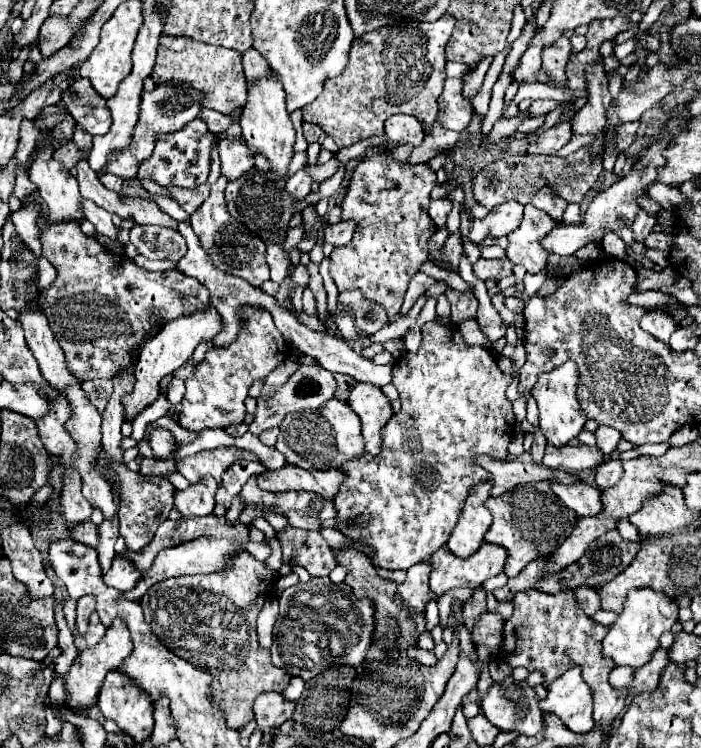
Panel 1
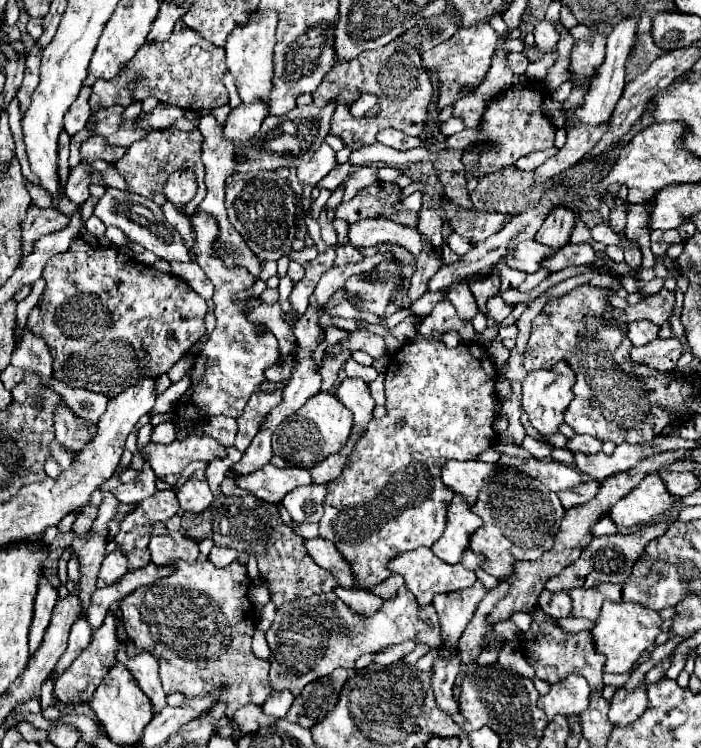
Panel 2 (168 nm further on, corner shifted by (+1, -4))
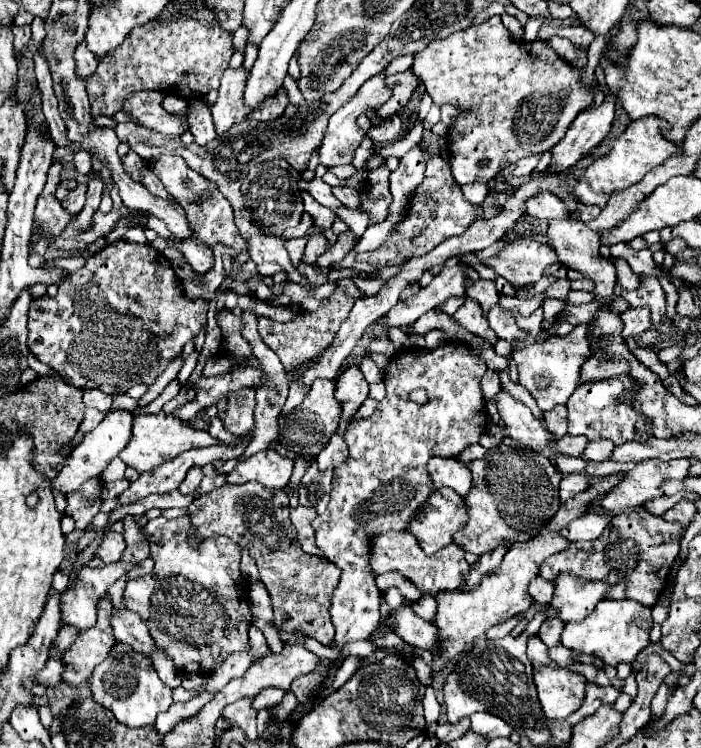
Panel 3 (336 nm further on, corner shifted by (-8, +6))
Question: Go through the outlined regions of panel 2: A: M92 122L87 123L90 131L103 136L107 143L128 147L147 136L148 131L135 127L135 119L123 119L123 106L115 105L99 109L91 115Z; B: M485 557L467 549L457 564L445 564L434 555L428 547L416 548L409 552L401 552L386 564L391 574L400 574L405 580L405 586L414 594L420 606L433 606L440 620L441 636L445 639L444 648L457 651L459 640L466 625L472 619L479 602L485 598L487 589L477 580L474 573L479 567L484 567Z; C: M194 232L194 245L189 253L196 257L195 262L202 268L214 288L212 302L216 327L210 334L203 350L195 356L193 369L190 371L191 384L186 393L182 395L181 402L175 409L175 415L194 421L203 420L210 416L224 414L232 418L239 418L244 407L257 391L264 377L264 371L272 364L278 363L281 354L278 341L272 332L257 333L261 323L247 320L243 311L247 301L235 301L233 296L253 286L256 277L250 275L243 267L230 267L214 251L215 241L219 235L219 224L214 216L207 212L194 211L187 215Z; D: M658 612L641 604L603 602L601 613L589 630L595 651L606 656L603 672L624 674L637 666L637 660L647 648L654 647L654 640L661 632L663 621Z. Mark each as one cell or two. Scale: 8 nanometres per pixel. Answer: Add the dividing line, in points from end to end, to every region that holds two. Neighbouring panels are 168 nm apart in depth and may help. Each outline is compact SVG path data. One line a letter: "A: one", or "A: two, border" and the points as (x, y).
A: one
B: two, border (476, 578), (471, 585), (460, 590), (437, 593), (431, 600), (431, 604)
C: one
D: one

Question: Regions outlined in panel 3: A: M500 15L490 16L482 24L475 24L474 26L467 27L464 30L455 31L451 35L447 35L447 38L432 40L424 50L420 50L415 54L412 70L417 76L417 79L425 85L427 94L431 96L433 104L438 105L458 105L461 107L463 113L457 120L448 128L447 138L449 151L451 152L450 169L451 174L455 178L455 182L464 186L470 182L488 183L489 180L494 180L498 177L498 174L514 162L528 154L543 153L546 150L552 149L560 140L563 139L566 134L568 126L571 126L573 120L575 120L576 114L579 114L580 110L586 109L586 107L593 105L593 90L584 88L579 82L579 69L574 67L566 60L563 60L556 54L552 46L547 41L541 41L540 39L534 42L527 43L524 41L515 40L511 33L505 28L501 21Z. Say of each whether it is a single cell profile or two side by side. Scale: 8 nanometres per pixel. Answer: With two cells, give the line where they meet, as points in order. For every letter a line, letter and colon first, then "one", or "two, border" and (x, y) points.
A: one

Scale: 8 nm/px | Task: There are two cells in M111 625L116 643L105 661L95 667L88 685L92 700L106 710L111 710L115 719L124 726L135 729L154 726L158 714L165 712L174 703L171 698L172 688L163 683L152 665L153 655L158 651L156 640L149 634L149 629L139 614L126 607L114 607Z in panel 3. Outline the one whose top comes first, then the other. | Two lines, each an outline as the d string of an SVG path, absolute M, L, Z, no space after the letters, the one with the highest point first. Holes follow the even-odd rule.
M114 607L111 625L116 642L131 646L136 653L144 654L148 661L153 661L158 646L155 645L156 640L149 634L149 629L139 614L126 607L125 609Z
M116 642L105 661L95 667L88 687L92 692L92 700L111 710L118 722L135 729L154 726L158 714L174 703L172 688L159 678L152 661L120 642Z

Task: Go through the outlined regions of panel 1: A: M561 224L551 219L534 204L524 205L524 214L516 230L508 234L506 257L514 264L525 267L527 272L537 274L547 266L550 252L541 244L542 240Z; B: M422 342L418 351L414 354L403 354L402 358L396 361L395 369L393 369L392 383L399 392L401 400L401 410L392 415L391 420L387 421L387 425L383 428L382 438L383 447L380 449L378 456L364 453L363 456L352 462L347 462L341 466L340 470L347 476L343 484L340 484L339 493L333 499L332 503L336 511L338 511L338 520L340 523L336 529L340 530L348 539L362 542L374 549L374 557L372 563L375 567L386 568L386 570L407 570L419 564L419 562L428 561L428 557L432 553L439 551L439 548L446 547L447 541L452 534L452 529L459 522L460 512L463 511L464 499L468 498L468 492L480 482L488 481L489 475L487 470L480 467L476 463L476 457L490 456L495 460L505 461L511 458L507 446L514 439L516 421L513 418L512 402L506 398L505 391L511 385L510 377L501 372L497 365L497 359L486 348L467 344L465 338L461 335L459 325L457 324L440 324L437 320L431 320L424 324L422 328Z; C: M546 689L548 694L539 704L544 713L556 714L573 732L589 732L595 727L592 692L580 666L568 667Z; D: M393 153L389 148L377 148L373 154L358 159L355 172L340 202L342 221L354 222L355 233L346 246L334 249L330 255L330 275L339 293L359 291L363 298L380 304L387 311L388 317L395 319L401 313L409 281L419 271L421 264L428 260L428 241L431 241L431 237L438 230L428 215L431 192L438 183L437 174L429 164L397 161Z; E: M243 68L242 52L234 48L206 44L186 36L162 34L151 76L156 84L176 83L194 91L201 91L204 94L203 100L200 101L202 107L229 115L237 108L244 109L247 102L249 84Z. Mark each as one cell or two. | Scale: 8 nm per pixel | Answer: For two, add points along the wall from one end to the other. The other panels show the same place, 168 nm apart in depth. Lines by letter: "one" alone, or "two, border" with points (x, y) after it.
A: one
B: one
C: one
D: one
E: one

